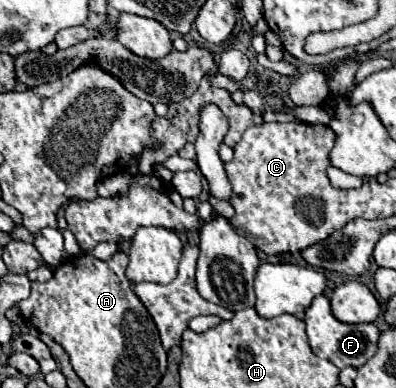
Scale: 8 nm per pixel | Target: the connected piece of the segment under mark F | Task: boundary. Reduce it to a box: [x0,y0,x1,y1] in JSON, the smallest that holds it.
[305,295,379,369]

